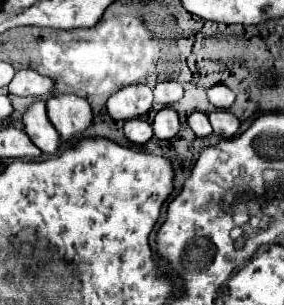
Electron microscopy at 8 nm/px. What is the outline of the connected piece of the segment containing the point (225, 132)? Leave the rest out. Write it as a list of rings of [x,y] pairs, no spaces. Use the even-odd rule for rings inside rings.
[[[214,110],[208,114],[208,118],[210,118],[210,124],[214,128],[214,134],[218,134],[222,138],[232,138],[240,128],[238,118],[228,110]]]

